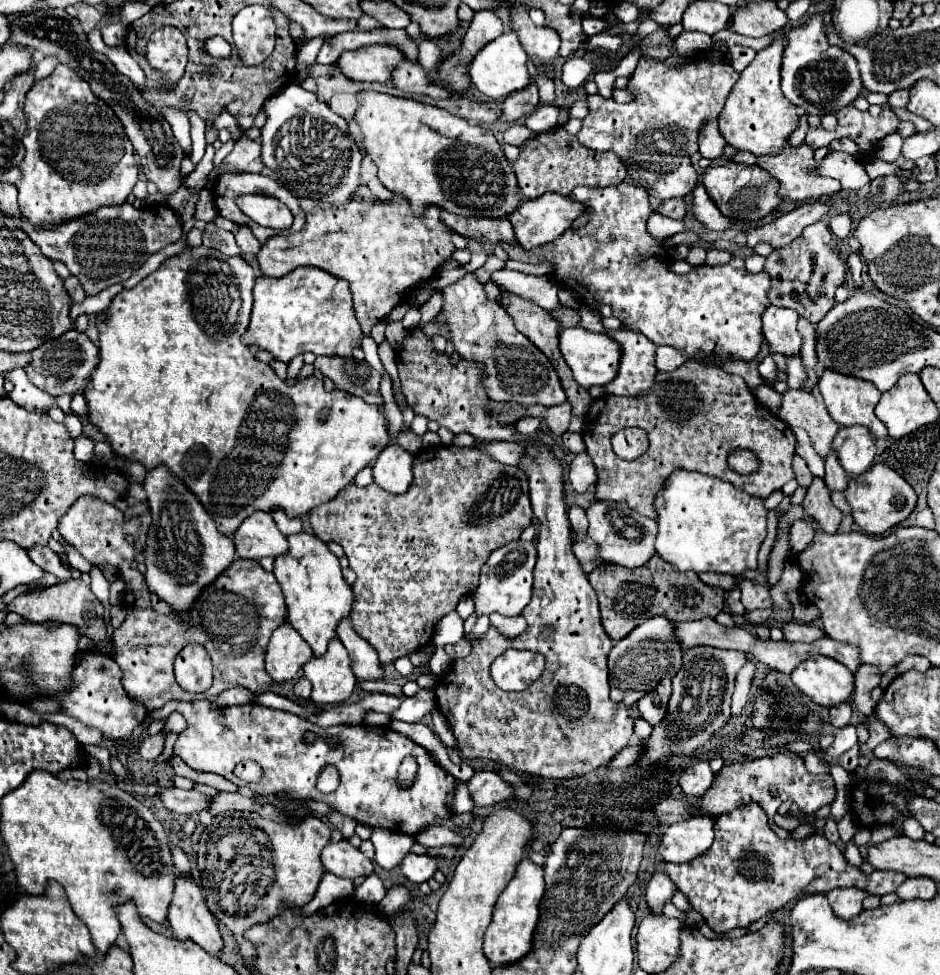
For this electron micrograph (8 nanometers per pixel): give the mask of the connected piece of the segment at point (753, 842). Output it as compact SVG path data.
M744 804L728 814L722 814L714 820L714 844L708 852L698 856L686 864L668 864L666 872L670 874L672 882L678 890L690 900L692 908L702 914L706 924L714 932L728 932L732 928L746 928L752 922L758 922L766 914L772 914L784 908L788 902L798 900L808 894L826 894L832 888L848 888L856 886L854 880L858 878L860 868L848 864L840 848L828 842L822 834L812 834L808 838L798 840L784 840L780 838L768 824L766 812L762 812L760 804Z

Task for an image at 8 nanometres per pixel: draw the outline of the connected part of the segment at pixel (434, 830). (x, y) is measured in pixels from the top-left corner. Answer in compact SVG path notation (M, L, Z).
M443 826L427 827L416 835L417 843L426 848L440 847L440 846L463 846L463 837L457 835L455 832Z

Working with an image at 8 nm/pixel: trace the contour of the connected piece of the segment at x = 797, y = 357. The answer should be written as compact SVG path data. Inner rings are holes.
M794 354L794 356L786 356L786 384L788 388L794 390L804 390L806 392L806 382L808 382L808 374L806 368L802 364L802 354Z

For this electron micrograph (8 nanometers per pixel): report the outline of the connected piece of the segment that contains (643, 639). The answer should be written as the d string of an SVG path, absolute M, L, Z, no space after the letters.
M654 616L634 628L630 636L616 642L610 656L608 656L608 668L610 668L610 700L616 704L634 706L644 694L654 690L662 678L674 678L682 664L682 648L672 638L672 622Z

